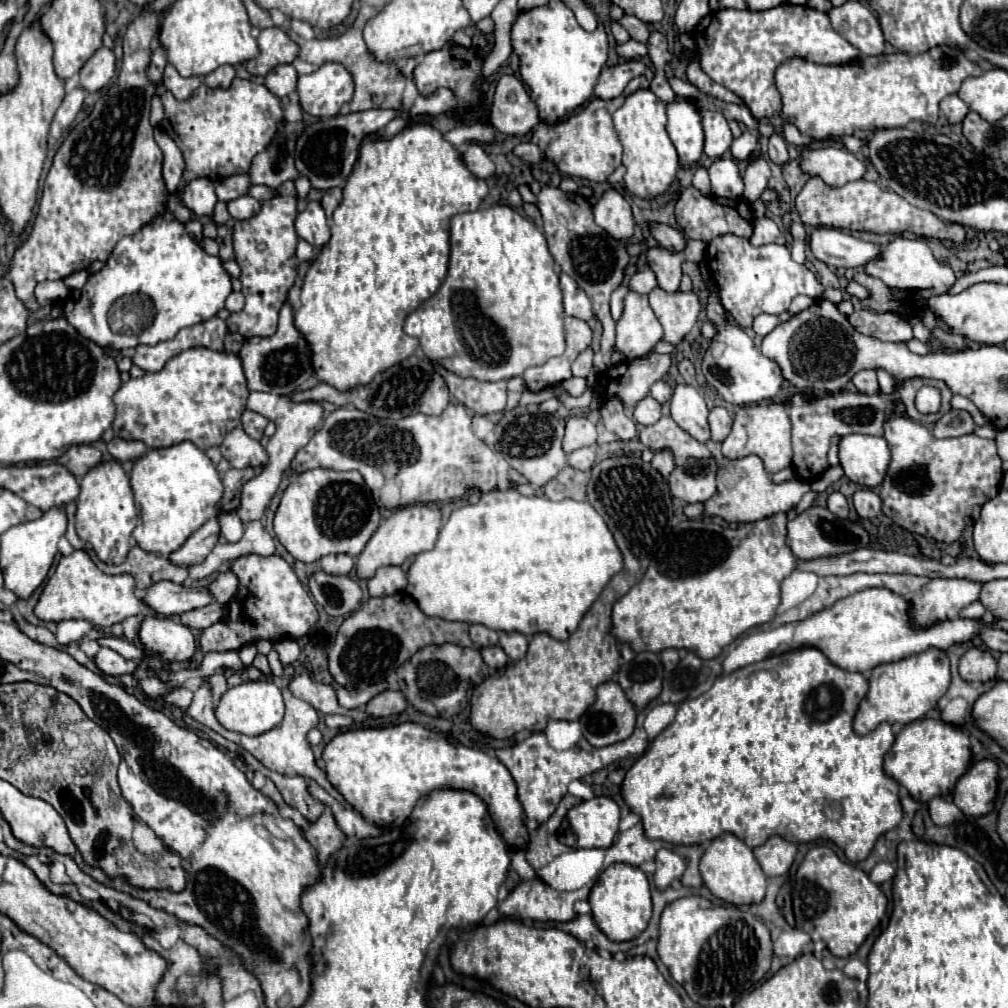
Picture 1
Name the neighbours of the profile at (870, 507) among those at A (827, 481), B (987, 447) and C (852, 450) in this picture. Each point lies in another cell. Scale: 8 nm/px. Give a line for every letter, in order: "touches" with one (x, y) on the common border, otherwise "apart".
A: apart
B: touches (882, 501)
C: touches (869, 487)

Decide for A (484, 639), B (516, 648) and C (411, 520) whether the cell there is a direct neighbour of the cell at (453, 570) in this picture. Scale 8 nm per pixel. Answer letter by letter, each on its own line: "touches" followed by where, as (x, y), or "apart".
A: touches (484, 625)
B: touches (514, 631)
C: touches (434, 543)

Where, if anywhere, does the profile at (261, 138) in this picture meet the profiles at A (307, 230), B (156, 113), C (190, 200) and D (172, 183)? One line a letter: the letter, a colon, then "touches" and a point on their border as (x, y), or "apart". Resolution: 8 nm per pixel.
A: apart
B: touches (162, 104)
C: touches (199, 177)
D: touches (183, 162)

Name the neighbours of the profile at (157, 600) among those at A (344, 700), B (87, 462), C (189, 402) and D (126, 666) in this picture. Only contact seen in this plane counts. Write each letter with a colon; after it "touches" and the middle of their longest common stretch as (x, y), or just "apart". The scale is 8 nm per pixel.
A: apart
B: apart
C: apart
D: apart

